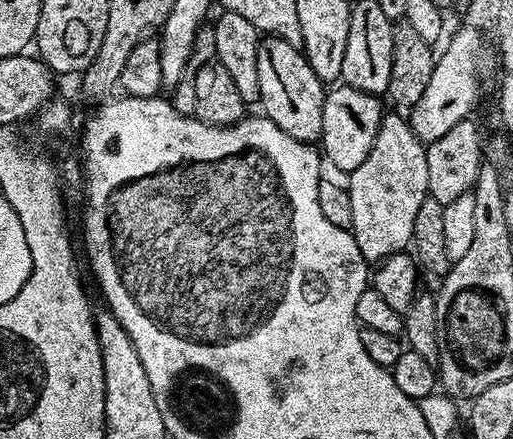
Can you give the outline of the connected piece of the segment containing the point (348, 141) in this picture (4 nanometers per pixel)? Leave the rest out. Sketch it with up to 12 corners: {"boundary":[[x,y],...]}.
{"boundary":[[346,83],[325,91],[319,143],[341,174],[370,154],[386,109]]}

